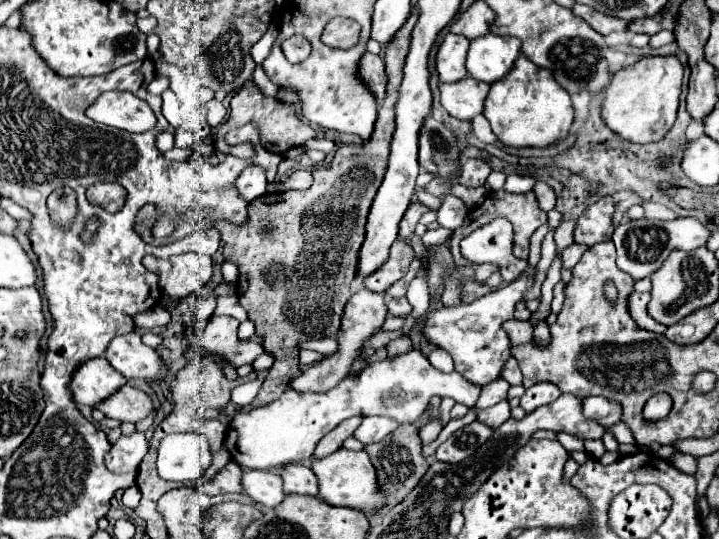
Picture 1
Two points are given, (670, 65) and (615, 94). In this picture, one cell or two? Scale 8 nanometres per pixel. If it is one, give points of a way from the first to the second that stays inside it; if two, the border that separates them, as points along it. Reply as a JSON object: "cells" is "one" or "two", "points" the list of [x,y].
{"cells":"one","points":[[668,80],[652,87]]}

